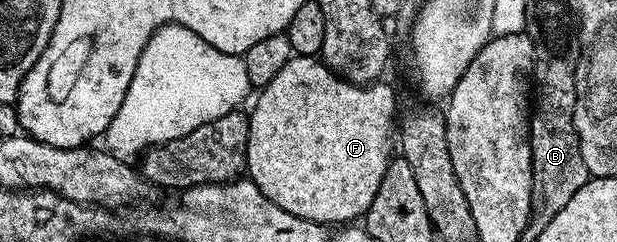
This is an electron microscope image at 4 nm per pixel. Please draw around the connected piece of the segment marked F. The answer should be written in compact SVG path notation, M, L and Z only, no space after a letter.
M313 56L290 57L290 61L265 88L257 93L258 101L254 109L249 109L250 125L248 126L248 146L246 147L245 175L266 195L269 200L276 202L280 210L288 210L288 214L296 214L296 218L311 220L317 224L327 226L346 226L357 218L365 217L366 211L372 206L372 198L376 198L376 190L380 190L380 178L384 178L384 170L389 166L392 153L390 153L390 135L396 132L396 116L394 120L394 92L383 82L373 84L353 84L343 80L341 76L331 72L321 59Z

